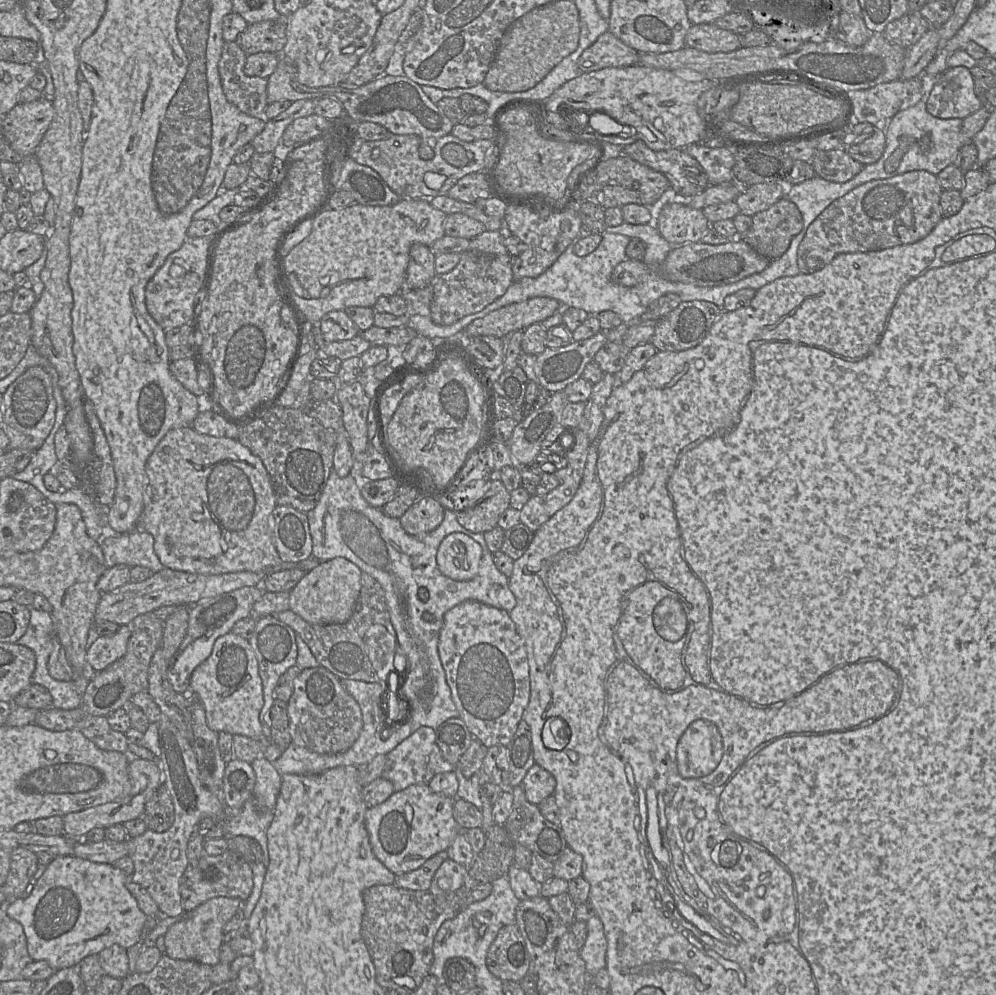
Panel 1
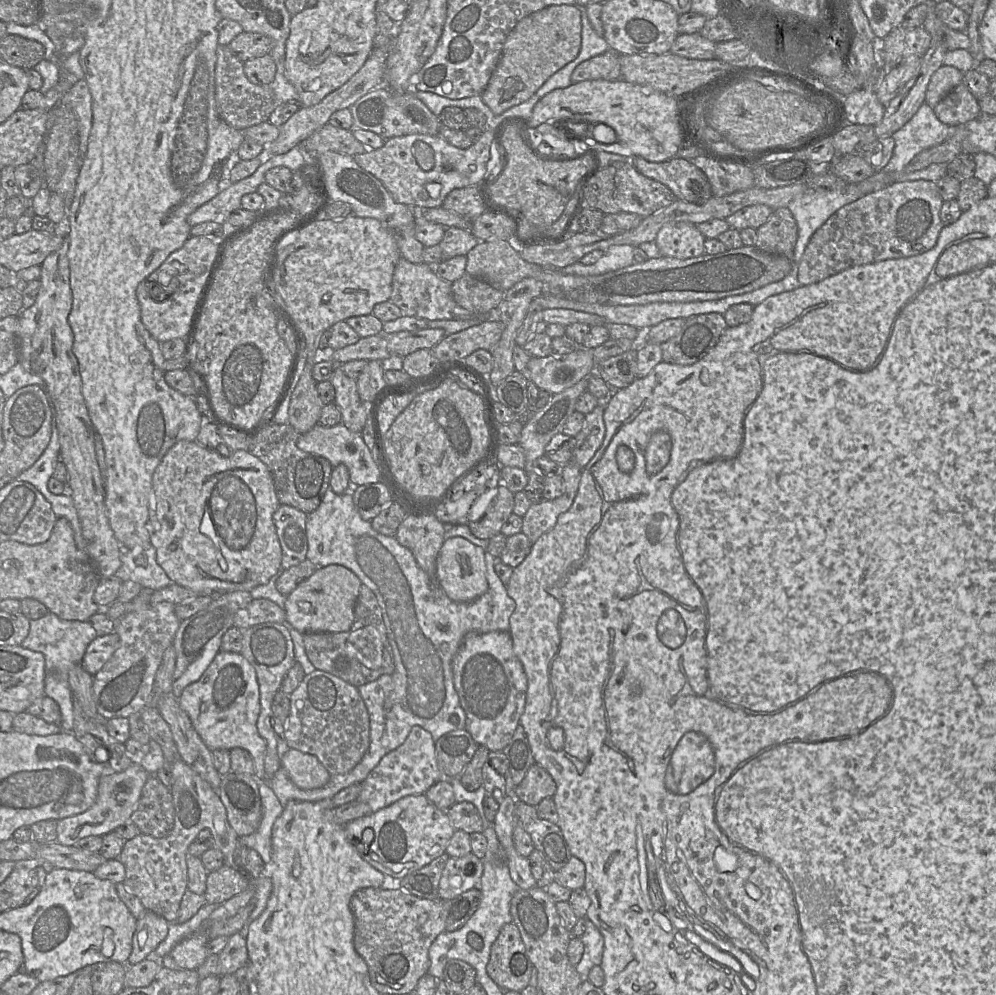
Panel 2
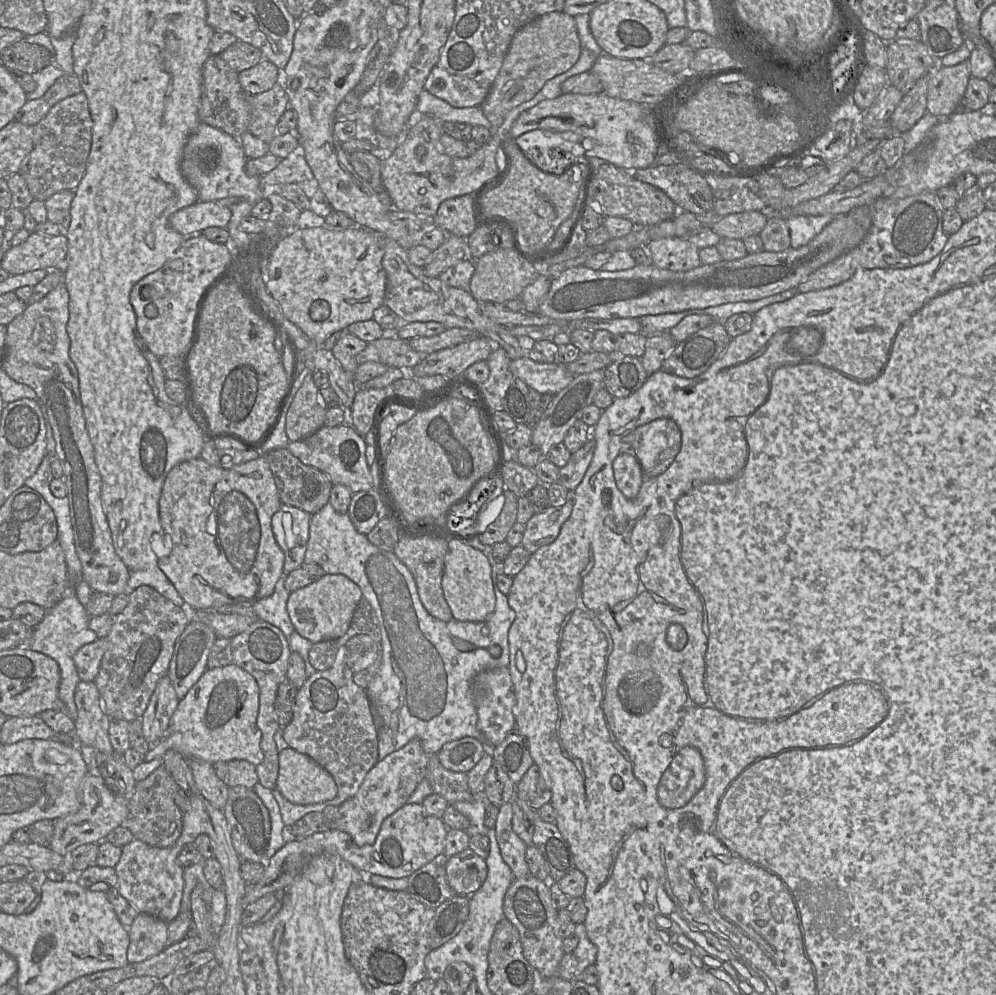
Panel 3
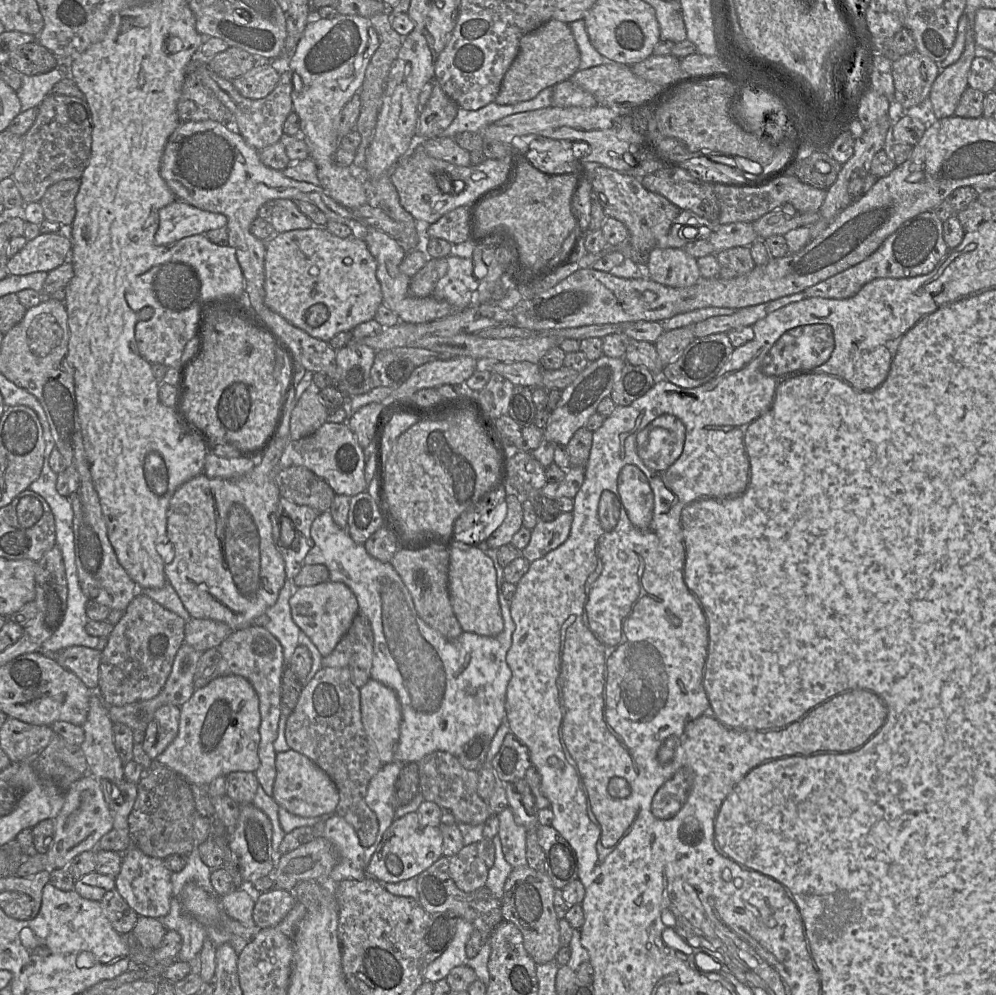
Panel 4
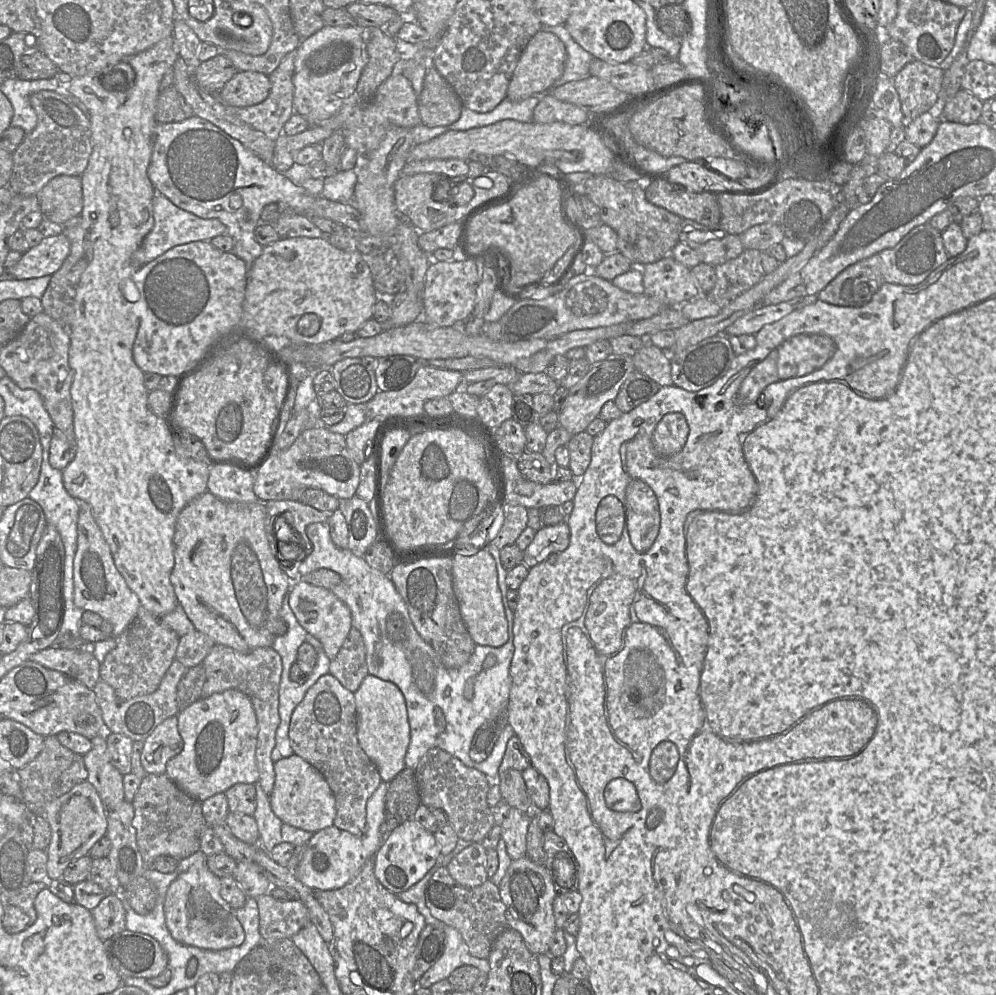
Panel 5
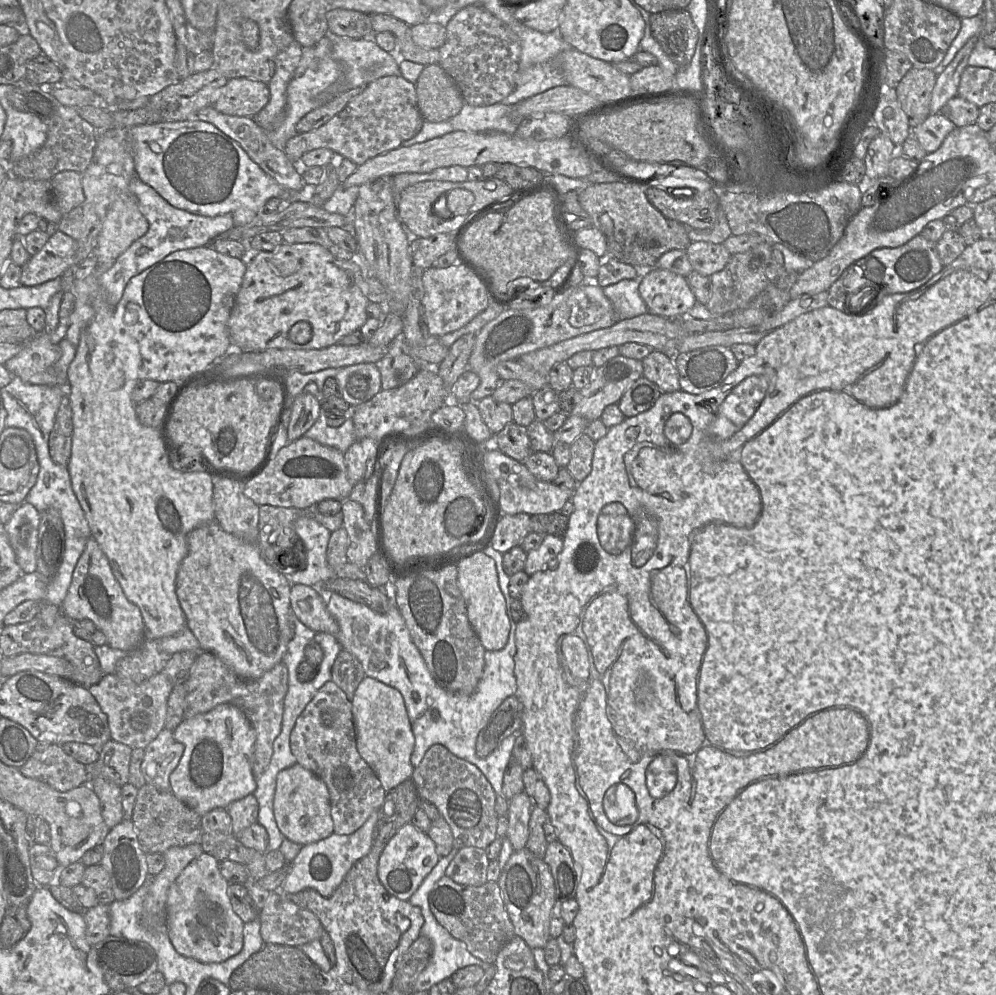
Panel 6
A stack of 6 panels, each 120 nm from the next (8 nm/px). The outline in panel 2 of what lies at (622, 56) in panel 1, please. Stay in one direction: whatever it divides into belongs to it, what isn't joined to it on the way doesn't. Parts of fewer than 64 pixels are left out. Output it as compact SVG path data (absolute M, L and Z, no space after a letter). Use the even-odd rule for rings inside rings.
M613 50L594 56L578 64L571 75L571 82L577 83L585 80L608 80L620 79L619 55Z

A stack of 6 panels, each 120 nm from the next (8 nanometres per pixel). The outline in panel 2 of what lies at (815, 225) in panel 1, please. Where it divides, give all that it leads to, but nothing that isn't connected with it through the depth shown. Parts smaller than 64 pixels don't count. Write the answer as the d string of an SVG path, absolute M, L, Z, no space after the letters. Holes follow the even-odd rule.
M920 179L895 182L846 204L815 231L807 244L798 267L801 287L819 283L853 267L911 257L932 249L943 228L940 219L943 202L936 182Z

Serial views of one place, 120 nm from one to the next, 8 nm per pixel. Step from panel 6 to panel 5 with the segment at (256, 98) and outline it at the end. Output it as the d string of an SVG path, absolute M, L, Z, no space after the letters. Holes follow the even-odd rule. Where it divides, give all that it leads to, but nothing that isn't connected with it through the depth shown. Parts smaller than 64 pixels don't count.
M255 71L238 72L219 92L225 105L248 107L265 101L271 91L268 75Z

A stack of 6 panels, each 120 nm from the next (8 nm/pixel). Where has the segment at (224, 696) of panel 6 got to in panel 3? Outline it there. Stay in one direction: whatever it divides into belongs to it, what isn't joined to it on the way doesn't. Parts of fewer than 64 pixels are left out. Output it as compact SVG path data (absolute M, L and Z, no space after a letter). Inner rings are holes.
M257 620L245 631L231 638L232 664L235 664L251 674L259 687L259 712L257 726L262 733L260 746L264 758L256 766L259 783L273 790L276 788L279 772L279 751L277 749L274 735L279 729L277 714L275 711L275 699L280 683L286 678L289 656L291 649L289 641L283 632L276 626Z

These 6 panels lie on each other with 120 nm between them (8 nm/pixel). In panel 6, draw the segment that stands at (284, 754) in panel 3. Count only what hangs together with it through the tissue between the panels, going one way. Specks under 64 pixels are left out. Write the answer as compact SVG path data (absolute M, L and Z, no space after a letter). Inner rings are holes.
M298 763L278 773L273 811L283 836L301 846L325 839L334 833L330 795L326 784L320 777Z

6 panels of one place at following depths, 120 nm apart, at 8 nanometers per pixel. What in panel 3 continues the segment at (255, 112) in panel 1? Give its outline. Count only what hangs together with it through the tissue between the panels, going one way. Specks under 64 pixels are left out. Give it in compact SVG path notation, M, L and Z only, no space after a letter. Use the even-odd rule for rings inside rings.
M210 55L202 68L202 94L198 110L199 119L214 128L240 138L251 120L251 106L248 95L240 85L238 73L233 70L221 55Z

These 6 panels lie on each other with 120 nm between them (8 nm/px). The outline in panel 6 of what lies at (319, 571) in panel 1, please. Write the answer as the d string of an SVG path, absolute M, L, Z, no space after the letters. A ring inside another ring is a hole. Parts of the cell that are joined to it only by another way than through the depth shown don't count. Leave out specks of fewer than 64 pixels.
M294 584L290 605L296 617L314 632L326 632L337 638L339 625L327 609L326 597L318 588Z

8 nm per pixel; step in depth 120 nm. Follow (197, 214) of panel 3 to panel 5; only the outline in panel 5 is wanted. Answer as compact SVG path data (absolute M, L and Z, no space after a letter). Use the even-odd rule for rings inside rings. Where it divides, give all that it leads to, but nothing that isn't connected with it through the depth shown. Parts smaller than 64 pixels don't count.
M155 189L153 200L154 225L145 236L132 256L133 265L151 262L174 246L193 241L211 241L218 235L225 234L227 227L218 219L203 219L173 204L167 197Z

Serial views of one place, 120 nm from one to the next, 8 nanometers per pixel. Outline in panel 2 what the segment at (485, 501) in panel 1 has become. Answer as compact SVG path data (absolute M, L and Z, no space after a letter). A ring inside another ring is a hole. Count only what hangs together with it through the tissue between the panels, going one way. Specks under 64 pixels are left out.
M504 484L497 487L497 494L480 511L483 515L476 521L468 523L471 533L480 539L489 540L501 533L503 524L513 513L514 493Z

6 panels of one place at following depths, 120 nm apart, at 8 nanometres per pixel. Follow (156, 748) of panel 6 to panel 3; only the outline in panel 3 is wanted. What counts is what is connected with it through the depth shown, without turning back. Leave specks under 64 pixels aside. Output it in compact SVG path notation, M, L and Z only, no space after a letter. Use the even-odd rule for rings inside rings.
M163 676L141 717L143 735L150 745L156 744L167 734L179 701L169 676Z

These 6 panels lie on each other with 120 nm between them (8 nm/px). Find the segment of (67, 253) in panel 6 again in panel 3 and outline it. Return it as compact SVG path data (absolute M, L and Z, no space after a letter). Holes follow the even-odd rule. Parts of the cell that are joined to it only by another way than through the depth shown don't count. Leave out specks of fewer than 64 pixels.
M32 232L21 244L7 246L1 266L10 275L24 274L37 269L62 268L67 249L66 235Z

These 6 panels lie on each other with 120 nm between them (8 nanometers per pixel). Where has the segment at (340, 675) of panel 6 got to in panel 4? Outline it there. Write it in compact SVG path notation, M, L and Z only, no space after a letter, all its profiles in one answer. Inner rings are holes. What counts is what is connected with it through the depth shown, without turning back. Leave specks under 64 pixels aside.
M362 612L355 615L350 628L334 650L322 658L322 667L347 667L353 684L362 688L371 679L374 635L371 623Z

